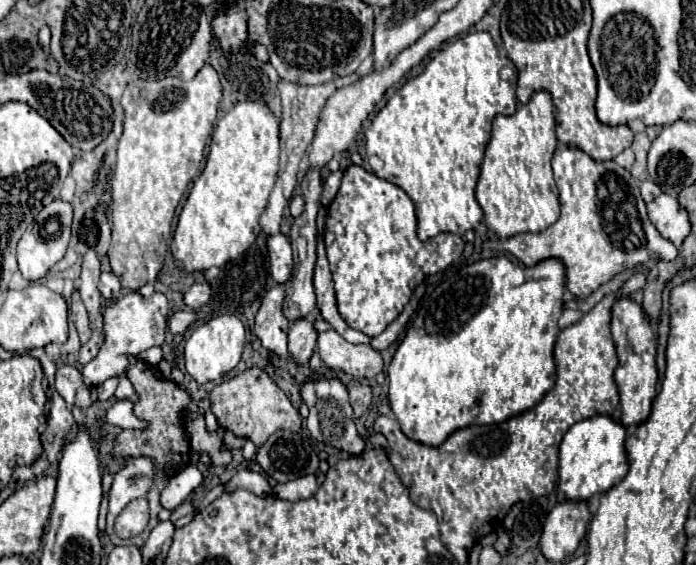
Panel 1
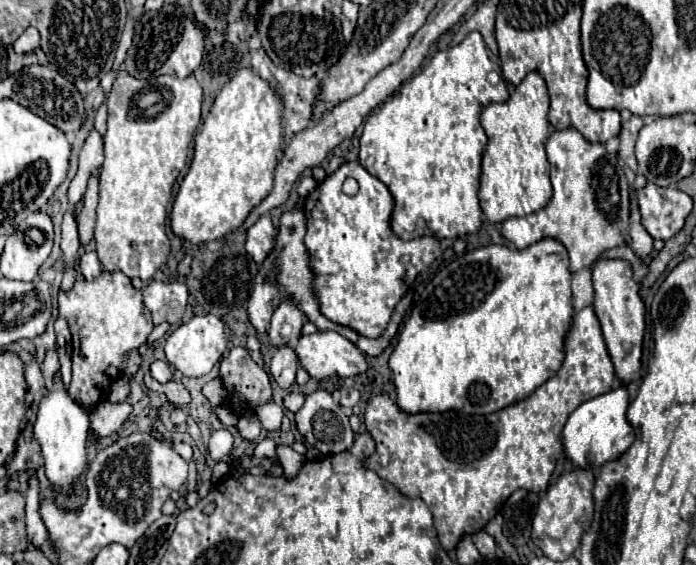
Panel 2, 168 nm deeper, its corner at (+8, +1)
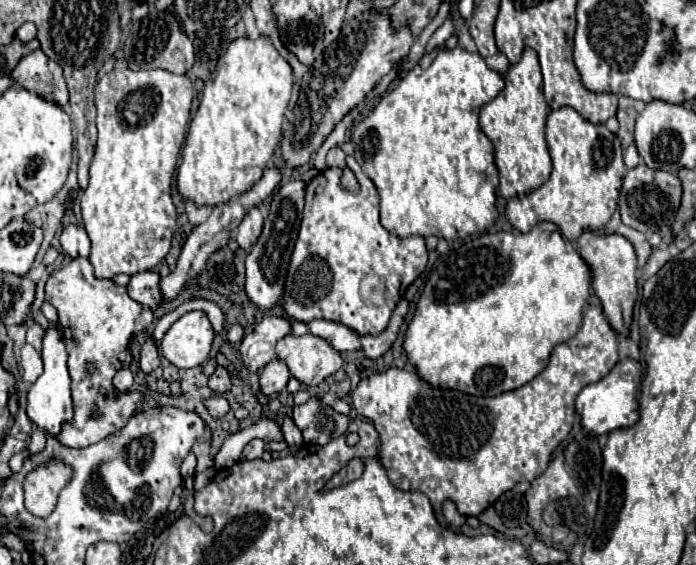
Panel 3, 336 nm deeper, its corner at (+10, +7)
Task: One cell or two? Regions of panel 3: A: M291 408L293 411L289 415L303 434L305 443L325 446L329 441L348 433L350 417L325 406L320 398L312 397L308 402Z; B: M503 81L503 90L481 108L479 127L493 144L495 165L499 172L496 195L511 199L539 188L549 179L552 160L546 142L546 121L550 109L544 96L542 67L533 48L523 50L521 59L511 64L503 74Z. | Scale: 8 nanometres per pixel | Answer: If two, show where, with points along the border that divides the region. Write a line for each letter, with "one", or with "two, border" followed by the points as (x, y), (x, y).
A: one
B: one

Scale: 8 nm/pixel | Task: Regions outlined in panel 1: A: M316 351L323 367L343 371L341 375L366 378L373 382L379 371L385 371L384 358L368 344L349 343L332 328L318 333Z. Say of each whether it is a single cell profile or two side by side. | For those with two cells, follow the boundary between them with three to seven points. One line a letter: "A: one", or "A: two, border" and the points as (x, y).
A: one

